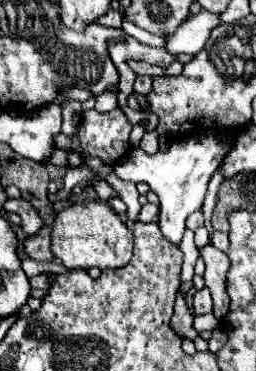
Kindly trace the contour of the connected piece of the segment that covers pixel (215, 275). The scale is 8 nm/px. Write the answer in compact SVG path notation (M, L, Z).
M214 245L202 247L200 257L206 263L204 281L212 293L213 314L216 319L222 320L228 311L228 303L230 303L230 297L226 295L226 275L230 269L230 259L226 253L218 251Z

